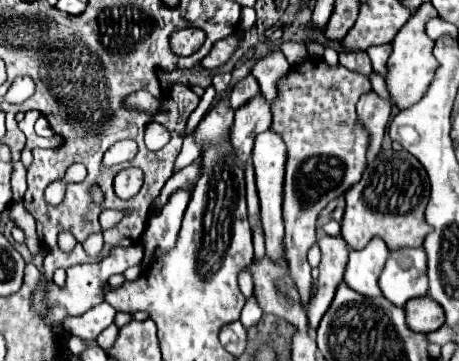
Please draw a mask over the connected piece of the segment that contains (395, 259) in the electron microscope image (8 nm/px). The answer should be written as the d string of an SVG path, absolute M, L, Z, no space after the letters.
M401 248L389 254L389 260L379 276L383 296L395 306L403 308L407 300L427 296L429 278L425 274L425 248Z

